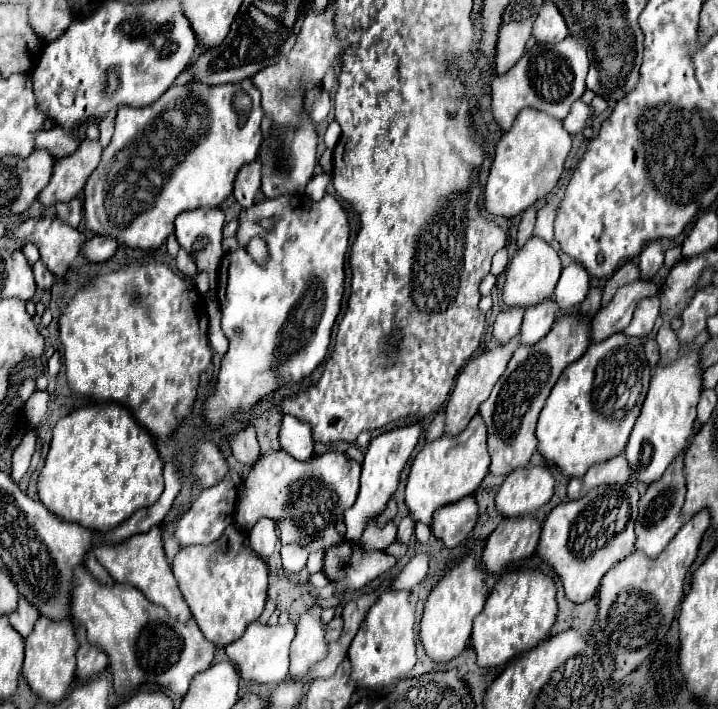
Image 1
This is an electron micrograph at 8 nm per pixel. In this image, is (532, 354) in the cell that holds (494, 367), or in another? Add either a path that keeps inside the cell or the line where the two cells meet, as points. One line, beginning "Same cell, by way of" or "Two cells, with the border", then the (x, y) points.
Two cells, with the border (479, 414), (480, 405), (490, 396), (494, 385), (507, 369), (514, 351), (521, 344)

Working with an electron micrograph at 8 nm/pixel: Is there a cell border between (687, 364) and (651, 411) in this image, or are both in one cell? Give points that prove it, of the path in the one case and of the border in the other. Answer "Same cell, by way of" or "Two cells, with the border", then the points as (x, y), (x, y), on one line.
Same cell, by way of (651, 405)

